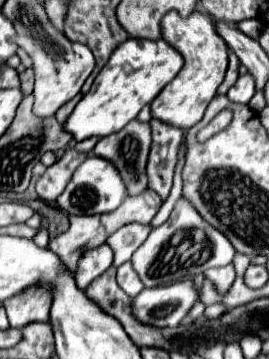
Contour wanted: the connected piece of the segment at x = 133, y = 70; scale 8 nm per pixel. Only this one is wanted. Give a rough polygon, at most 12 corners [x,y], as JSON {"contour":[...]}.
{"contour":[[129,38],[61,128],[75,142],[137,118],[177,76],[167,42]]}

